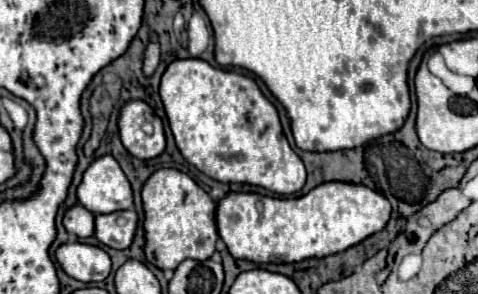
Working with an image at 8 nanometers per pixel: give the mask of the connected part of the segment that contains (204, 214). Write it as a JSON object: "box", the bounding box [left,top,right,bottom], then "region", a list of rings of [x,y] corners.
{"box":[142,169,218,269],"region":[[[160,169],[156,171],[142,189],[142,203],[144,203],[144,231],[146,231],[146,259],[156,263],[158,269],[176,269],[184,259],[194,261],[206,261],[216,251],[218,241],[218,229],[216,229],[216,203],[210,199],[210,195],[198,187],[186,173],[180,173],[176,169]]]}

